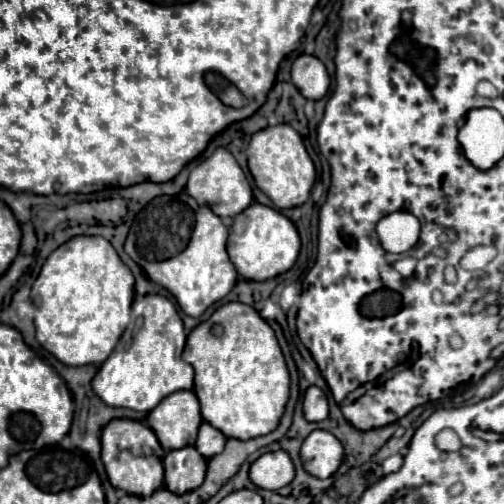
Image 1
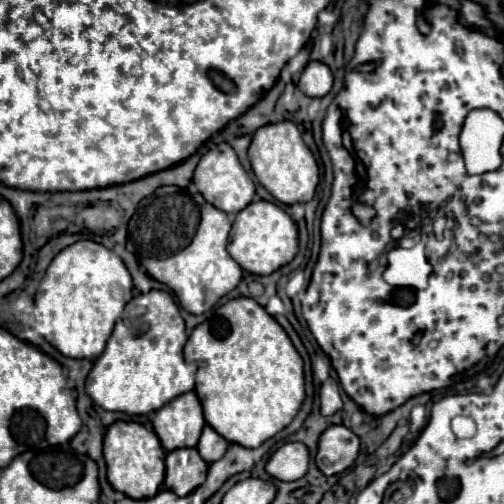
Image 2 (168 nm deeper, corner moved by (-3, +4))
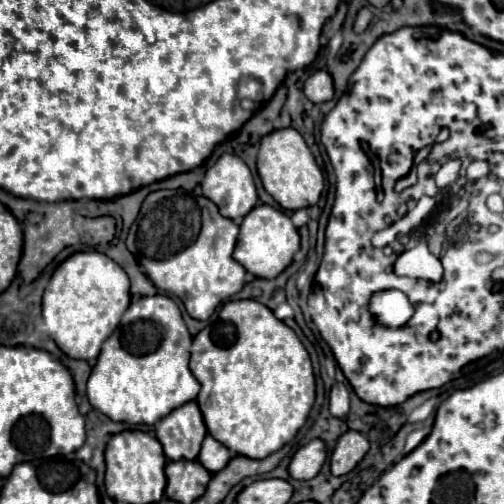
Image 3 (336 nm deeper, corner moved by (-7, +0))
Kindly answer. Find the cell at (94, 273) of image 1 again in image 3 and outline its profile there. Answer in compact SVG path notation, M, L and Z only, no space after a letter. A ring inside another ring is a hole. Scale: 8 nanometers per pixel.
M98 251L76 253L68 257L52 275L44 299L42 299L42 313L46 309L46 331L56 341L56 345L72 359L96 359L104 339L120 325L120 315L130 305L130 281L124 269L114 263L110 257Z

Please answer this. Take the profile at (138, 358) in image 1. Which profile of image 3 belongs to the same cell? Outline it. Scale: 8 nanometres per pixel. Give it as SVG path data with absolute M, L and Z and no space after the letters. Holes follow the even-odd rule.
M160 293L154 297L140 297L136 303L132 303L126 309L120 327L102 345L98 363L92 369L92 375L88 379L88 389L86 389L92 407L108 415L112 421L122 421L132 425L154 425L172 409L188 401L194 401L200 391L200 383L188 369L190 345L192 345L192 337L184 325L182 313L174 303L174 299Z

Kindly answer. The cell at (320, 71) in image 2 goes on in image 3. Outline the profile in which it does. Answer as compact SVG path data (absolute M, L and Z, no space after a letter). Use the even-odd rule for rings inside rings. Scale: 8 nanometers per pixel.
M316 71L312 73L306 83L304 83L304 95L312 101L312 103L324 103L328 99L332 99L334 95L334 85L332 85L332 77L326 71Z

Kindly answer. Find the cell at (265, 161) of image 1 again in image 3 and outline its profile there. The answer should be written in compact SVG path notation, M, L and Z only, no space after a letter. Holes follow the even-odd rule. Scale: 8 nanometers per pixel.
M280 129L262 137L258 151L258 175L264 189L276 199L276 203L286 211L304 209L316 205L324 189L324 177L316 165L314 155L304 143L296 129Z

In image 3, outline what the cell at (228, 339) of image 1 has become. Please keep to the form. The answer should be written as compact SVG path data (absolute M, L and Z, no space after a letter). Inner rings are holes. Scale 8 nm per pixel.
M254 299L224 303L220 313L194 337L190 348L190 371L202 385L196 403L208 433L228 447L232 455L250 459L264 459L292 441L306 423L316 397L316 379L306 347L288 325Z

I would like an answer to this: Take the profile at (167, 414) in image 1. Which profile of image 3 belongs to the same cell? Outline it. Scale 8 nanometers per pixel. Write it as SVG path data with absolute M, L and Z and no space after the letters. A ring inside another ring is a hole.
M190 401L156 423L156 437L164 447L168 461L194 461L200 453L206 425L196 401Z

